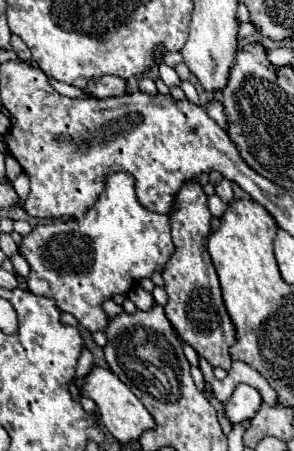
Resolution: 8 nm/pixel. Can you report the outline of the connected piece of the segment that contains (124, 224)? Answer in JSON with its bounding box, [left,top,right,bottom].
[19,172,175,332]

